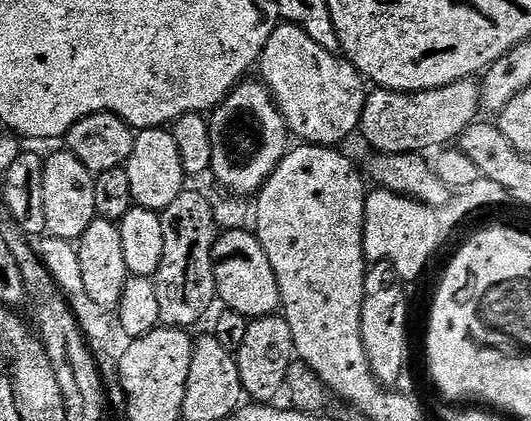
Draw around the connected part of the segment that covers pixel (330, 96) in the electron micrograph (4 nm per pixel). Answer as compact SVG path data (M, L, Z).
M280 22L259 57L257 68L263 71L262 81L275 97L288 129L294 135L296 132L300 141L339 146L342 140L359 132L369 95L363 73L338 51L315 42L301 26Z

